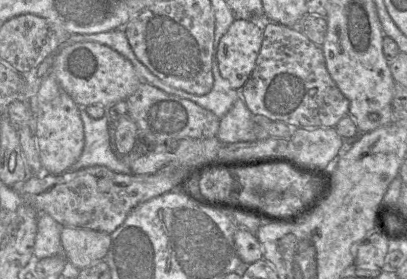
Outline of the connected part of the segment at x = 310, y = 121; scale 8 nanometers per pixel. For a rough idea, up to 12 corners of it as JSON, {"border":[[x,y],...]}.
{"border":[[263,22],[240,96],[253,116],[336,128],[349,101],[321,47]]}

